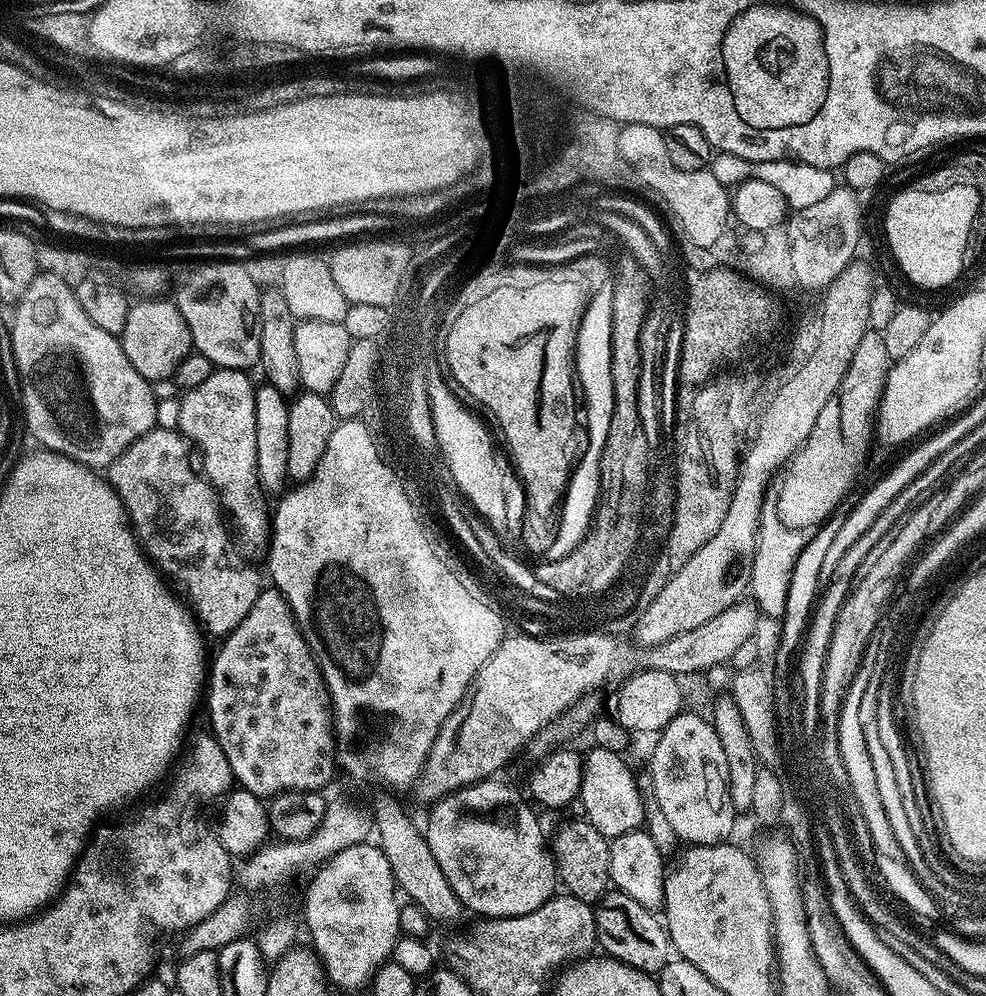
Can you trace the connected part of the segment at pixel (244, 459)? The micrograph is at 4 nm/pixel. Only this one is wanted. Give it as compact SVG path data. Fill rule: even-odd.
M216 368L210 378L206 378L206 382L202 382L202 386L194 386L187 389L183 393L184 396L180 400L180 413L177 414L175 423L178 425L178 431L189 445L194 446L200 451L200 460L204 463L204 472L202 468L203 479L207 480L212 485L219 503L222 505L223 511L232 515L232 524L236 527L236 532L240 535L240 544L244 548L260 548L263 549L270 540L270 512L269 509L264 509L264 500L266 501L265 493L260 487L260 478L256 469L256 451L258 450L258 438L254 434L254 398L256 397L256 388L254 384L248 381L249 373L239 368Z

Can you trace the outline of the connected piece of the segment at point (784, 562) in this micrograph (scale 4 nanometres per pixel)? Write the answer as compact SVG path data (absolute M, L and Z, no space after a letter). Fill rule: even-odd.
M779 478L768 484L763 498L762 514L760 515L760 532L757 536L755 560L752 563L752 579L750 592L753 601L765 617L781 619L785 612L785 602L791 574L801 551L812 540L815 528L787 528L778 518L778 494L781 493L782 482Z

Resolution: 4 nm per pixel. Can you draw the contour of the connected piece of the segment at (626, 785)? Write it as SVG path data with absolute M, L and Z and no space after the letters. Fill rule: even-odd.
M593 747L592 753L584 756L584 773L582 774L582 786L579 799L582 806L586 806L586 819L589 824L598 830L605 838L621 836L627 832L635 832L644 824L644 797L642 789L636 785L636 776L628 769L628 764L623 755L612 753L610 750Z

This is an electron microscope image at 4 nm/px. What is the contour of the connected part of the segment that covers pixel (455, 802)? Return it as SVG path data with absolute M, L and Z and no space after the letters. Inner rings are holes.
M500 778L479 780L435 801L428 816L428 828L423 829L430 853L459 903L465 909L468 907L470 911L477 912L475 915L480 918L530 914L530 910L538 910L538 906L545 904L558 888L556 861L552 859L552 849L546 836L544 840L544 828L536 817L537 809L529 803L521 789L520 792L503 784Z

